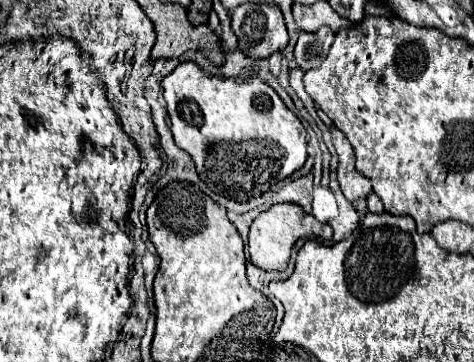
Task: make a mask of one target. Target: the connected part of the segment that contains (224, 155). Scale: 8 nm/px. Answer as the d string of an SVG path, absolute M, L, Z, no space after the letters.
M194 61L180 63L168 77L162 79L164 99L168 103L168 115L172 121L174 143L190 153L196 163L200 179L218 195L234 201L250 201L266 193L274 181L298 171L306 161L306 129L300 119L282 103L278 93L260 81L250 79L224 79L206 75Z

